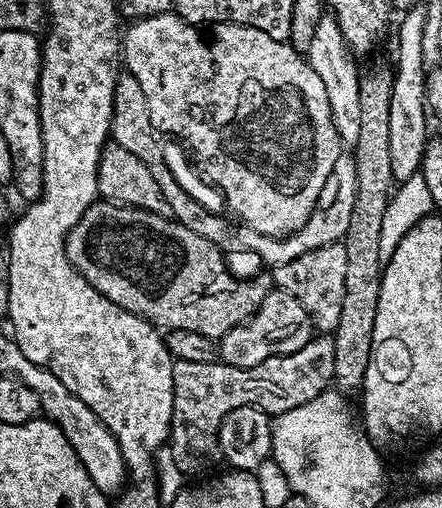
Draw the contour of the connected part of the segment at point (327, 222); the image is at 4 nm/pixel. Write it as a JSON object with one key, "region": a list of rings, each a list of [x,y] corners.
{"region":[[[341,154],[338,162],[334,162],[334,170],[330,170],[330,178],[326,178],[326,186],[322,186],[322,194],[318,194],[318,202],[310,214],[310,218],[294,234],[289,236],[267,236],[254,229],[245,227],[244,232],[236,236],[236,240],[244,248],[249,248],[254,255],[260,256],[261,265],[275,266],[294,262],[294,258],[302,258],[310,250],[318,250],[322,246],[339,244],[346,234],[346,226],[350,223],[350,213],[354,210],[354,198],[358,194],[358,170],[356,157],[352,154]]]}

